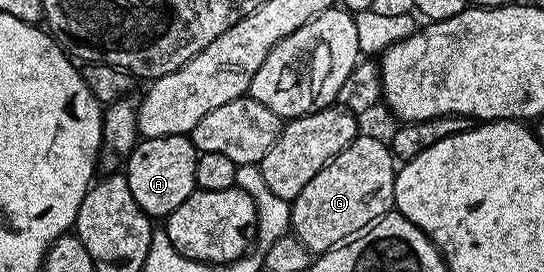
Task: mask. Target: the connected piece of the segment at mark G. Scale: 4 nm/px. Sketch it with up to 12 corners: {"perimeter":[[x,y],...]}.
{"perimeter":[[358,133],[295,196],[293,237],[325,254],[394,209],[388,141]]}

